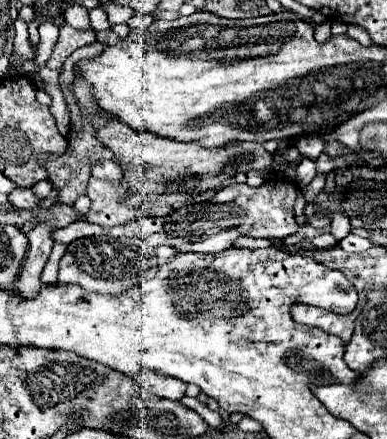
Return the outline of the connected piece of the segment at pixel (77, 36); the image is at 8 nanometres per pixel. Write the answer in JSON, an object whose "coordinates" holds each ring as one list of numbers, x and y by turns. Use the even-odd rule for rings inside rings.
{"coordinates":[[63,23,59,27,59,39,55,43,55,49,49,57,49,69,59,69,63,65,63,61,79,47,95,43,97,35,95,31,73,31,73,27,69,27,67,23]]}

